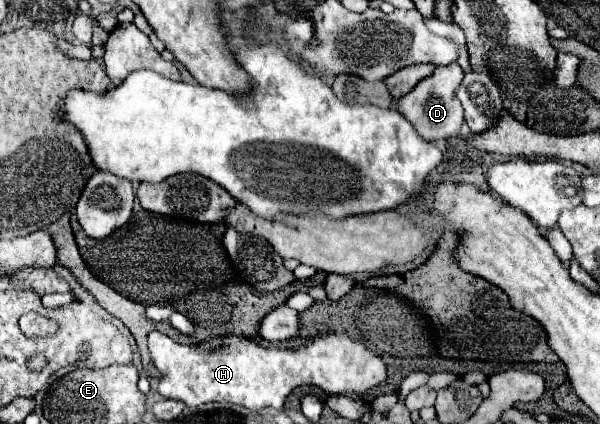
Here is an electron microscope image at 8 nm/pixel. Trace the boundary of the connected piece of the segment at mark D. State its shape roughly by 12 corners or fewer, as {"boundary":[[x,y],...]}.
{"boundary":[[459,64],[439,66],[397,110],[427,142],[457,138]]}

